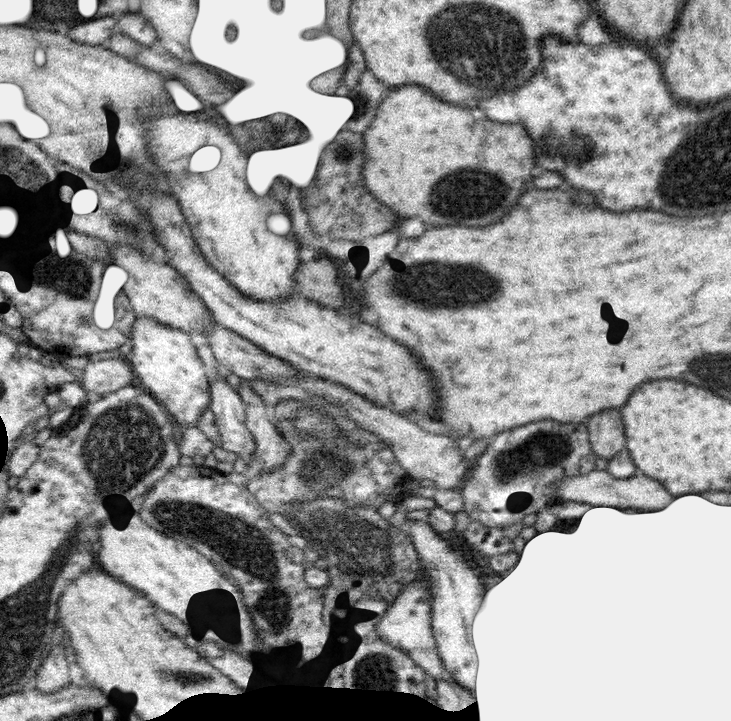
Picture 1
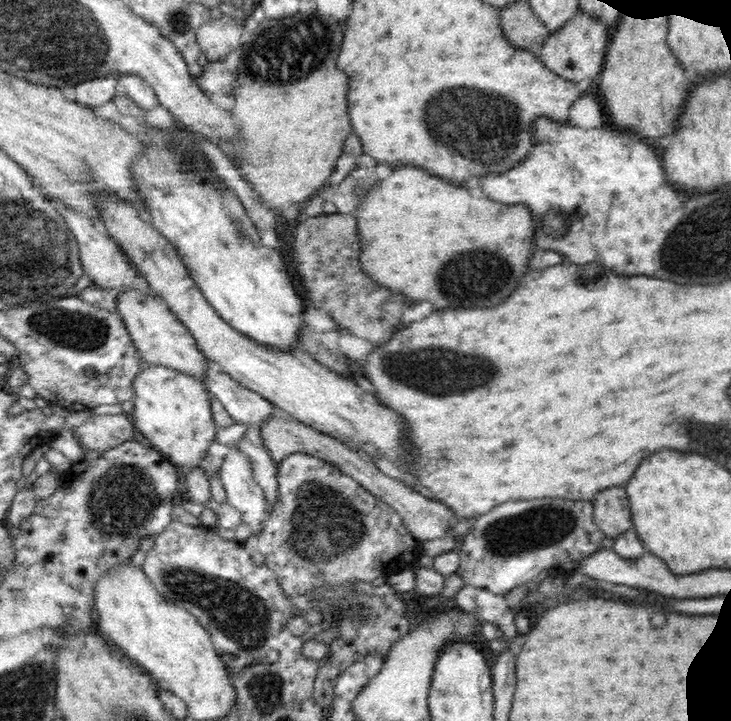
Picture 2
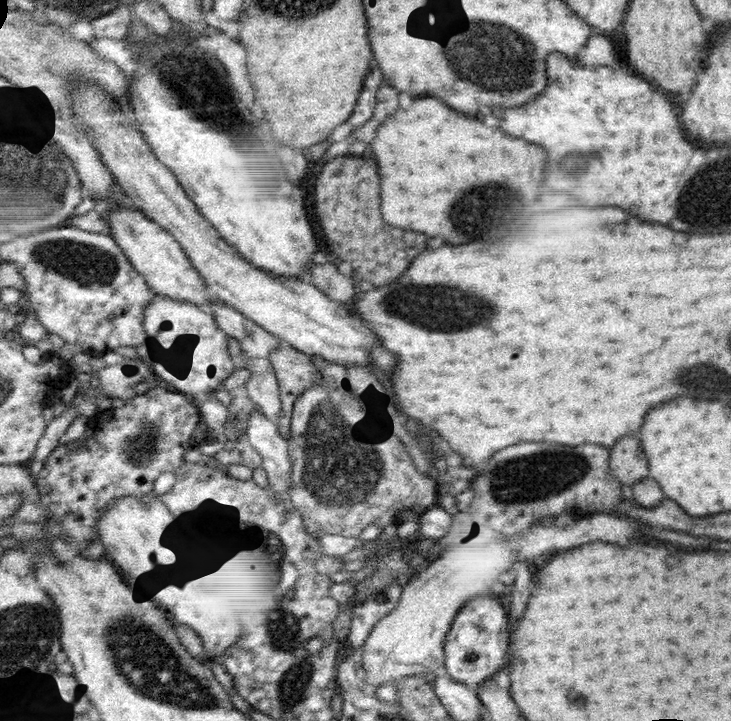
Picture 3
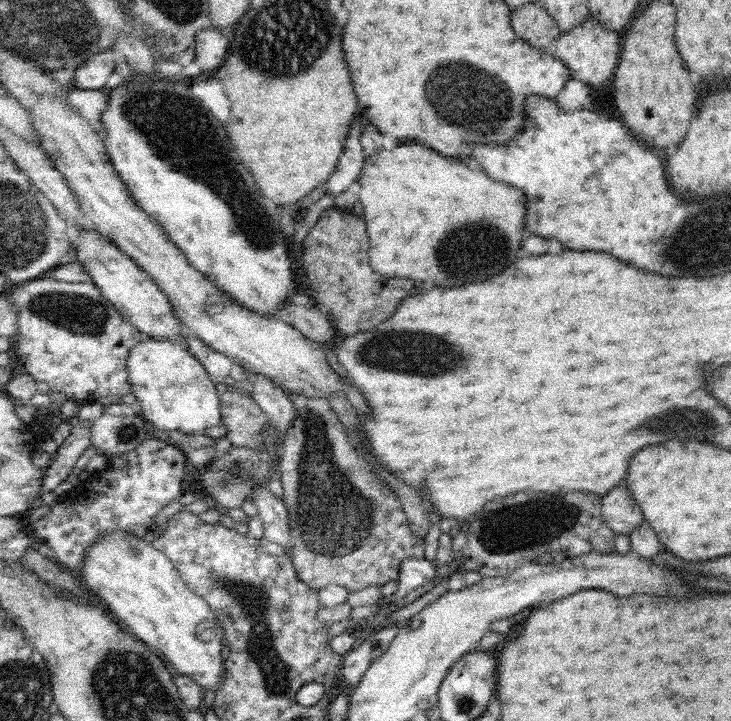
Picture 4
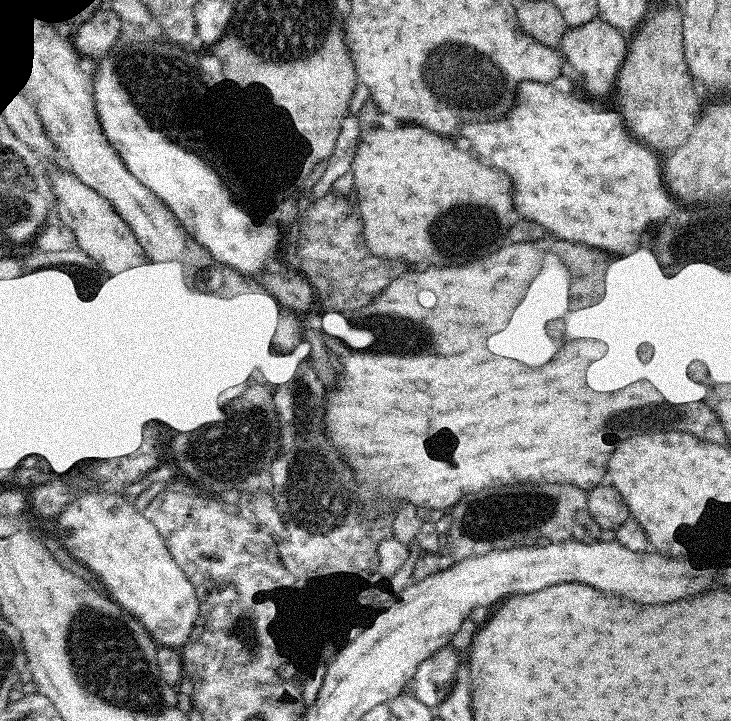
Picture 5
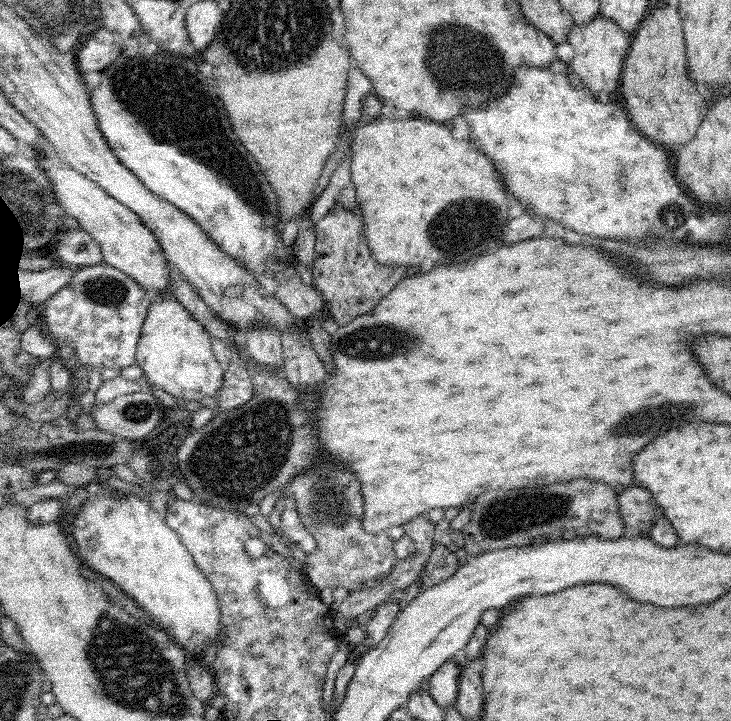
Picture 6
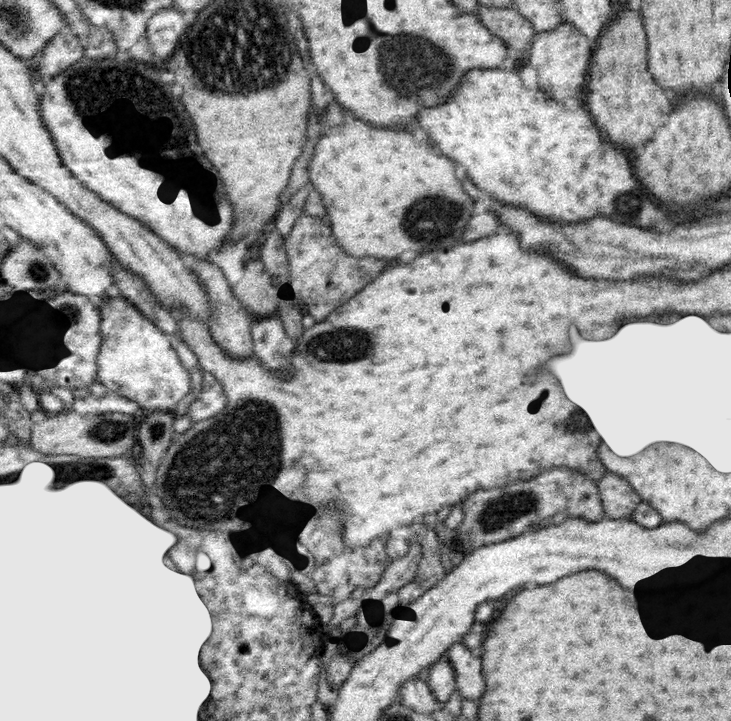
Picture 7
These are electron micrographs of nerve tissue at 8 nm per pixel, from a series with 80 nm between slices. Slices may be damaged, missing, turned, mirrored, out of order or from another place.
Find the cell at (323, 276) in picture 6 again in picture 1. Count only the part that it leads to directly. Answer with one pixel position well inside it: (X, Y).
(332, 163)

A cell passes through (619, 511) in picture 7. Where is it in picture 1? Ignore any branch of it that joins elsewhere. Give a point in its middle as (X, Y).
(608, 438)

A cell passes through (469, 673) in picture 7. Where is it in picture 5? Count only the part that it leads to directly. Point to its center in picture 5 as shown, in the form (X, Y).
(457, 711)

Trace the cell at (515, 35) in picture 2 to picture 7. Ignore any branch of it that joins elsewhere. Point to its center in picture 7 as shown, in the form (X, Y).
(518, 33)

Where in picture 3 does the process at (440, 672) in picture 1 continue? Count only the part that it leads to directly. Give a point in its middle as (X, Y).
(411, 641)

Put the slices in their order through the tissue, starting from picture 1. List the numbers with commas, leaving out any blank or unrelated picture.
1, 2, 3, 4, 5, 6, 7

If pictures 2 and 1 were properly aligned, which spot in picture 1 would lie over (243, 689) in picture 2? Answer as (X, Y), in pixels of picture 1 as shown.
(249, 611)

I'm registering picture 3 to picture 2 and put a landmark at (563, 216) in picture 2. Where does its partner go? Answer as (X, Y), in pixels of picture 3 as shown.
(584, 159)

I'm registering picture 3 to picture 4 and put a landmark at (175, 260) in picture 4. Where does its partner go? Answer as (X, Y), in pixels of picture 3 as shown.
(183, 210)

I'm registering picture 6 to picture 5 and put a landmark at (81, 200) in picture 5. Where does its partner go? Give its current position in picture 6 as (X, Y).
(107, 214)

